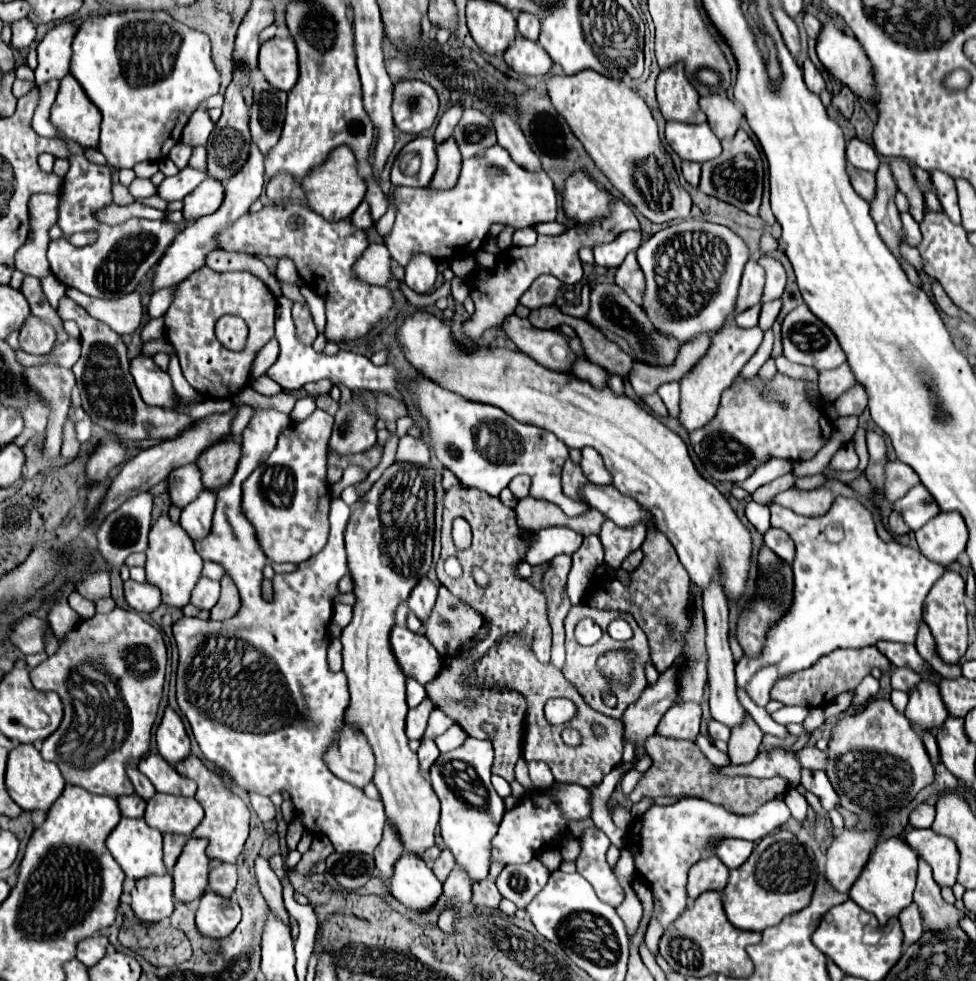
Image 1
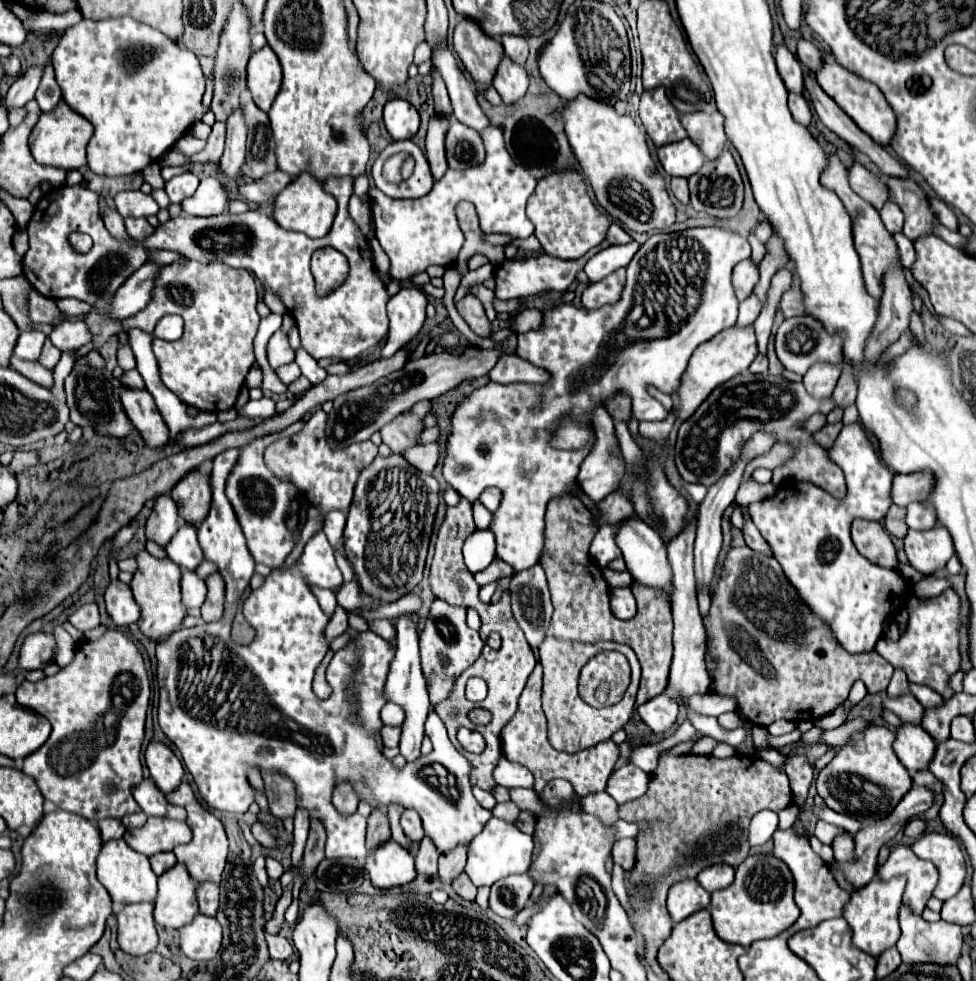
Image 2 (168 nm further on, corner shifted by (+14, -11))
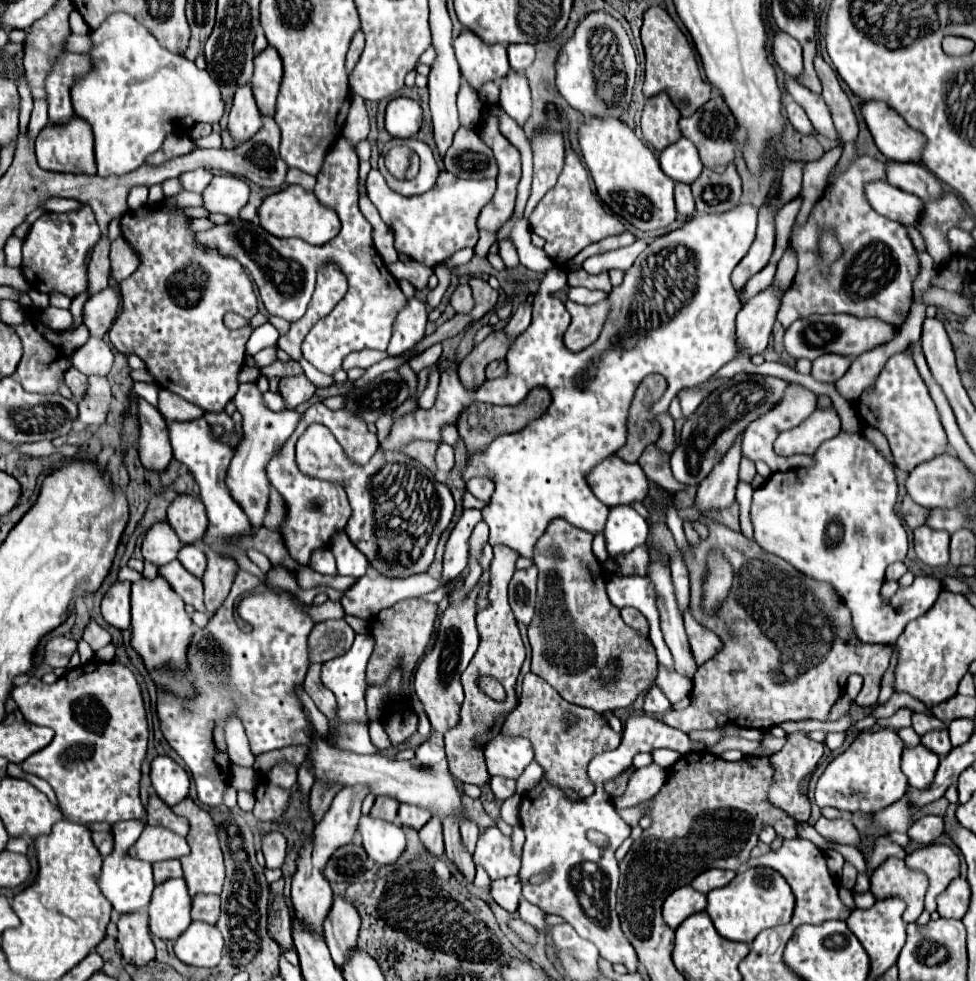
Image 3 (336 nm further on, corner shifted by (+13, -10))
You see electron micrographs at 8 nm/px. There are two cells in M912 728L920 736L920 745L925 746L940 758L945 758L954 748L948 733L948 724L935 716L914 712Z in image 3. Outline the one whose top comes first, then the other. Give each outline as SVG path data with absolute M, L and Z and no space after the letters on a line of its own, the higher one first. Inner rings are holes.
M914 712L912 715L912 728L919 736L926 735L927 732L936 730L948 730L948 724L940 721L935 716L925 715L924 713Z
M936 730L927 732L926 735L920 736L920 745L935 753L940 758L945 758L954 748L952 746L948 730Z

